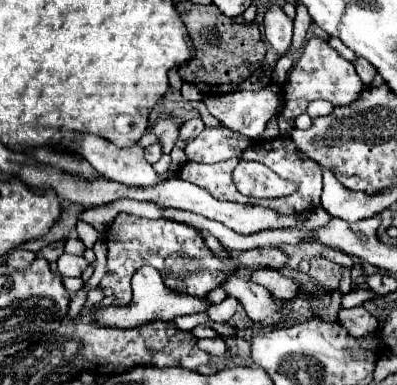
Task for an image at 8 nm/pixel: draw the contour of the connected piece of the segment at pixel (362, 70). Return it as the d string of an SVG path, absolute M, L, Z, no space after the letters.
M357 57L355 61L353 61L353 65L355 65L355 71L357 71L357 75L361 77L361 81L363 81L363 85L371 85L371 79L375 77L375 67L371 65L371 63L367 63L363 57Z

